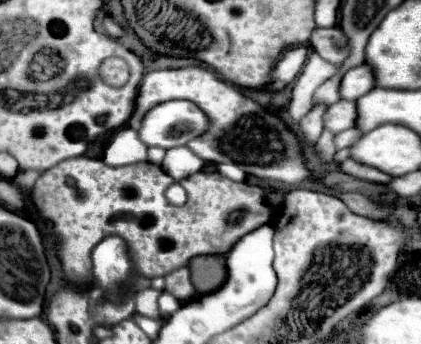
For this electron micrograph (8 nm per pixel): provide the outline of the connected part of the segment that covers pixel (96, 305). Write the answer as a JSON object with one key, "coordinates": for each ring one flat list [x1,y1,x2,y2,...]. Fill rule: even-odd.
{"coordinates":[[108,237,104,241,100,241,94,251,92,251,92,265,94,265,94,277,96,277,96,287,92,287,89,291,89,312,92,319,96,323,100,323,102,327,112,327,128,317,134,315,134,293,138,293,140,289,150,287,150,281,144,277,136,277,134,279,134,287,130,291,130,295,116,299,116,291,118,287,132,277,132,265,128,261,128,253,126,253,126,243,120,237]]}

